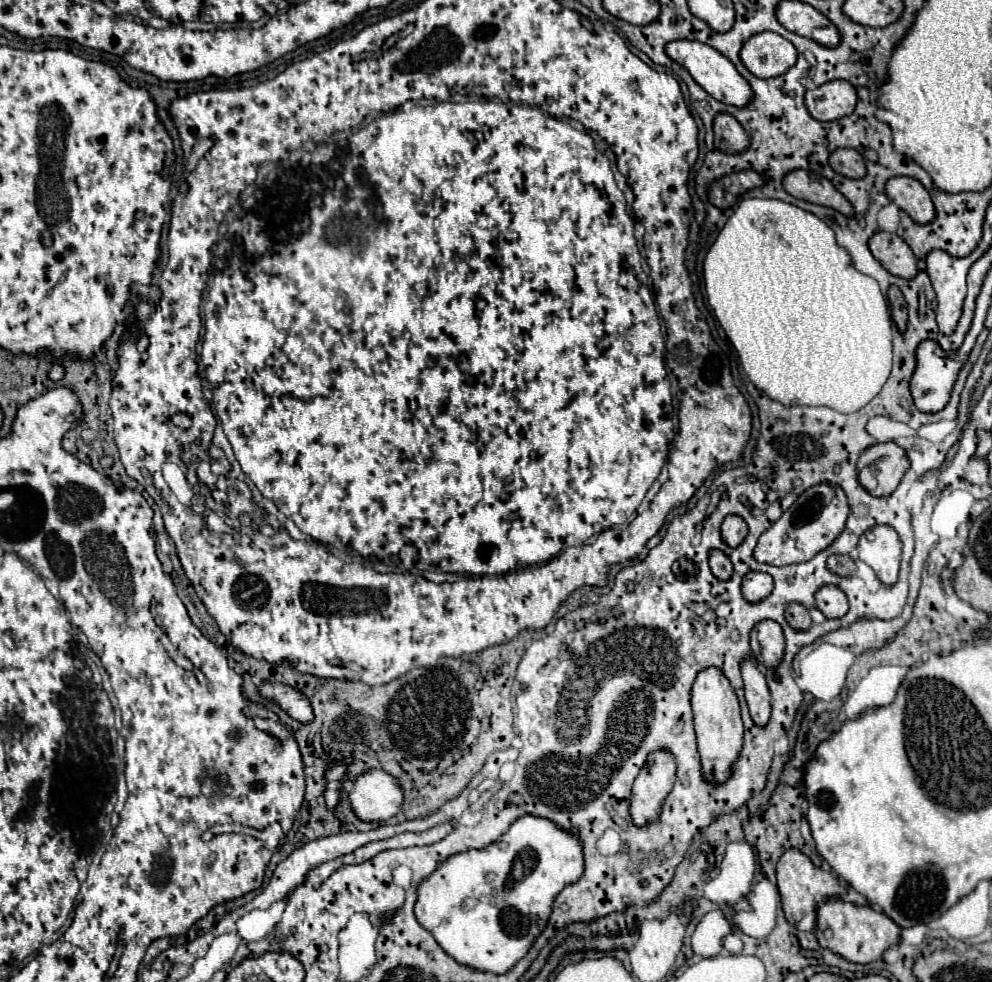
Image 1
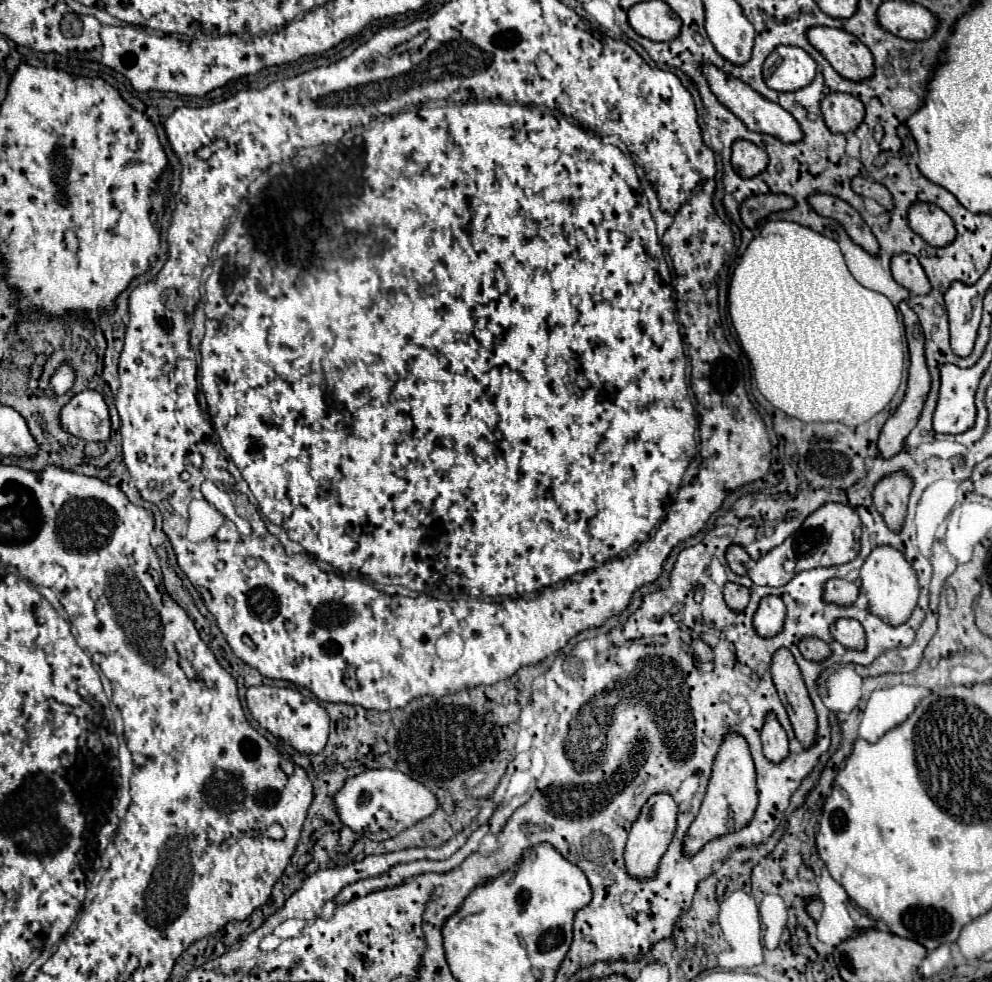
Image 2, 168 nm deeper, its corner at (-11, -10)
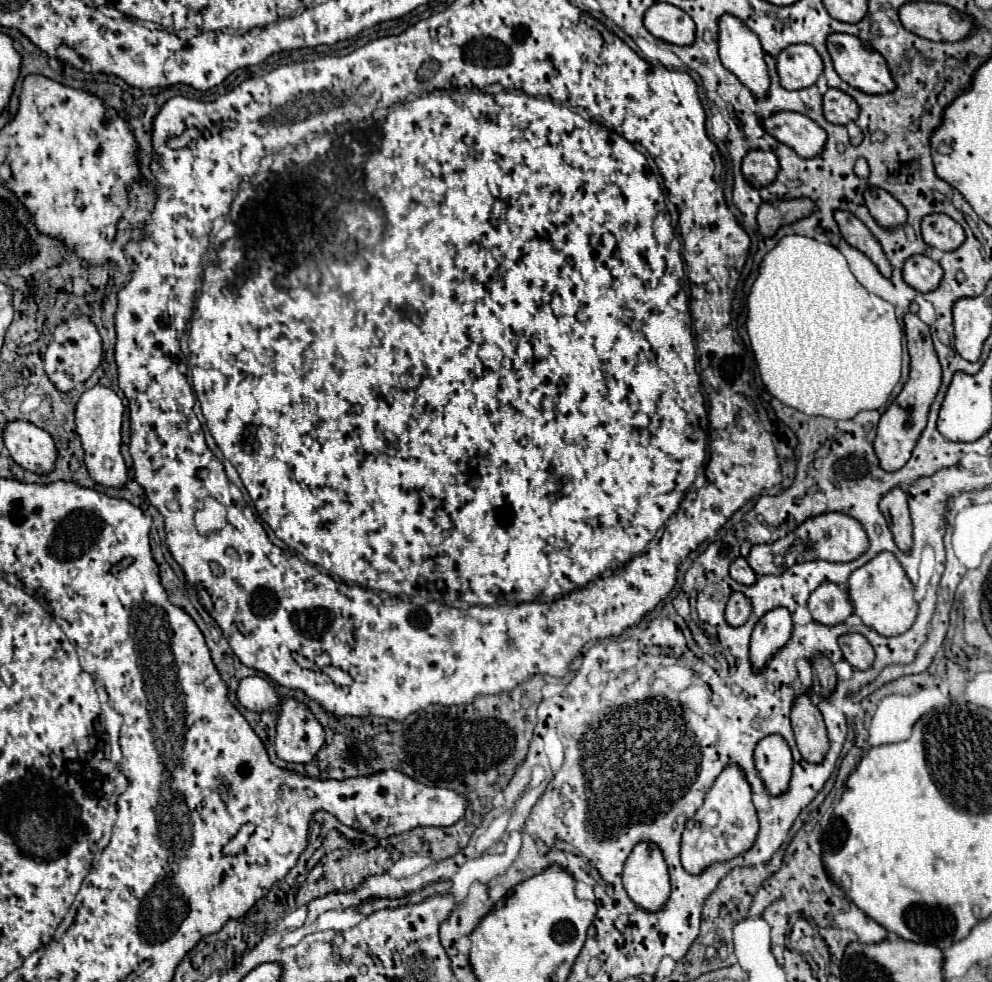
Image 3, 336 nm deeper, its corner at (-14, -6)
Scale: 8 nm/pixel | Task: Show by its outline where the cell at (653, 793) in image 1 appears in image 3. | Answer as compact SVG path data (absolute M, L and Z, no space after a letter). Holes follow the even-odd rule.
M651 843L635 845L633 853L625 863L623 885L629 899L637 907L649 913L655 913L661 907L665 907L671 895L671 885L667 863L655 845Z

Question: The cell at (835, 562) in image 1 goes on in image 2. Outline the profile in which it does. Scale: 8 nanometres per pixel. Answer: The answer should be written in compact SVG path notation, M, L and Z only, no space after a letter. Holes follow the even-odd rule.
M828 579L824 585L824 599L840 605L850 605L856 601L860 589L856 583L850 583L846 579Z

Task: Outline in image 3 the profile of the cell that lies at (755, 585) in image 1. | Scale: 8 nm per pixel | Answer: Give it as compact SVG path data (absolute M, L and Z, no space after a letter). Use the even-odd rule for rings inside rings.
M777 607L763 615L751 635L749 661L753 665L753 671L763 671L775 651L785 647L785 643L791 639L791 629L791 613L785 607Z

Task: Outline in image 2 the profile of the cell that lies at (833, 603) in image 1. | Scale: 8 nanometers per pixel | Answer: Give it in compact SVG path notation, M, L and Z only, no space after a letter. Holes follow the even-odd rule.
M836 619L830 627L832 637L844 647L862 649L864 647L864 629L856 619Z

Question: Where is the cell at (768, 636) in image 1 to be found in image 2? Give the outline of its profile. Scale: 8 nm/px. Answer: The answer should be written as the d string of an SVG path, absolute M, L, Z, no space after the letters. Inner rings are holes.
M786 647L774 653L770 673L780 701L784 703L788 717L794 725L796 739L802 743L802 747L810 747L816 735L816 713L794 655Z

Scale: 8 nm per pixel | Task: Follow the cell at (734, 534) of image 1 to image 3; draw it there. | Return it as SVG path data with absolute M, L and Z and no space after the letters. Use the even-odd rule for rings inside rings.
M739 557L731 563L731 577L741 585L753 585L757 581L755 571L751 571L749 563L743 557Z

